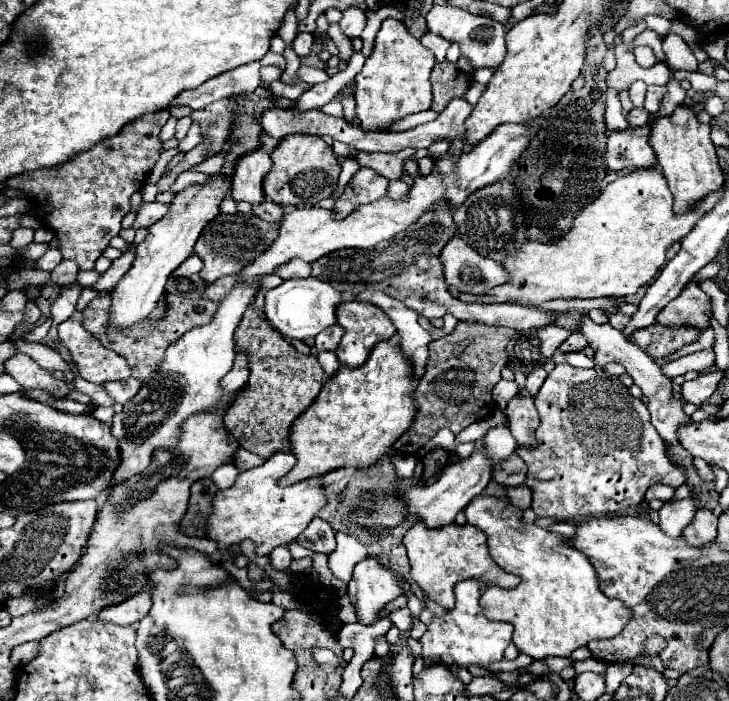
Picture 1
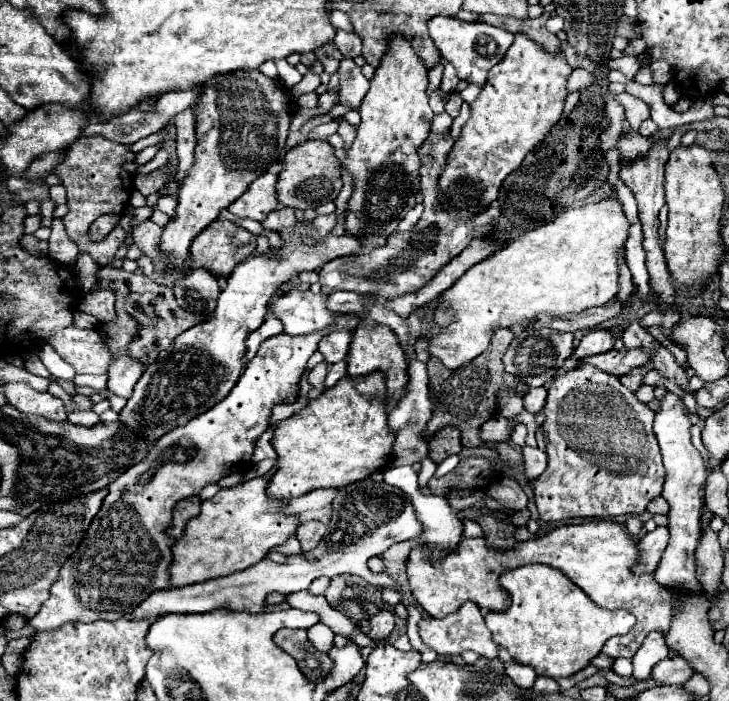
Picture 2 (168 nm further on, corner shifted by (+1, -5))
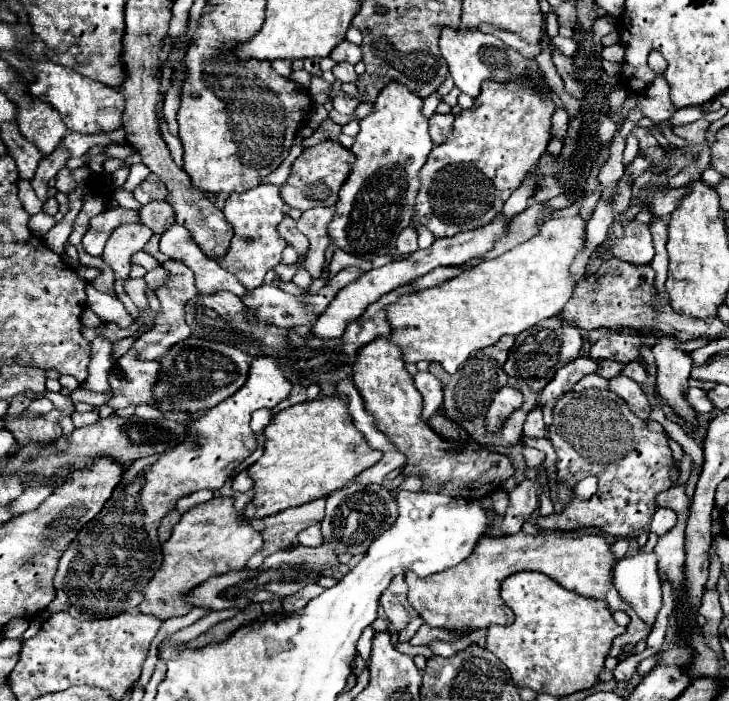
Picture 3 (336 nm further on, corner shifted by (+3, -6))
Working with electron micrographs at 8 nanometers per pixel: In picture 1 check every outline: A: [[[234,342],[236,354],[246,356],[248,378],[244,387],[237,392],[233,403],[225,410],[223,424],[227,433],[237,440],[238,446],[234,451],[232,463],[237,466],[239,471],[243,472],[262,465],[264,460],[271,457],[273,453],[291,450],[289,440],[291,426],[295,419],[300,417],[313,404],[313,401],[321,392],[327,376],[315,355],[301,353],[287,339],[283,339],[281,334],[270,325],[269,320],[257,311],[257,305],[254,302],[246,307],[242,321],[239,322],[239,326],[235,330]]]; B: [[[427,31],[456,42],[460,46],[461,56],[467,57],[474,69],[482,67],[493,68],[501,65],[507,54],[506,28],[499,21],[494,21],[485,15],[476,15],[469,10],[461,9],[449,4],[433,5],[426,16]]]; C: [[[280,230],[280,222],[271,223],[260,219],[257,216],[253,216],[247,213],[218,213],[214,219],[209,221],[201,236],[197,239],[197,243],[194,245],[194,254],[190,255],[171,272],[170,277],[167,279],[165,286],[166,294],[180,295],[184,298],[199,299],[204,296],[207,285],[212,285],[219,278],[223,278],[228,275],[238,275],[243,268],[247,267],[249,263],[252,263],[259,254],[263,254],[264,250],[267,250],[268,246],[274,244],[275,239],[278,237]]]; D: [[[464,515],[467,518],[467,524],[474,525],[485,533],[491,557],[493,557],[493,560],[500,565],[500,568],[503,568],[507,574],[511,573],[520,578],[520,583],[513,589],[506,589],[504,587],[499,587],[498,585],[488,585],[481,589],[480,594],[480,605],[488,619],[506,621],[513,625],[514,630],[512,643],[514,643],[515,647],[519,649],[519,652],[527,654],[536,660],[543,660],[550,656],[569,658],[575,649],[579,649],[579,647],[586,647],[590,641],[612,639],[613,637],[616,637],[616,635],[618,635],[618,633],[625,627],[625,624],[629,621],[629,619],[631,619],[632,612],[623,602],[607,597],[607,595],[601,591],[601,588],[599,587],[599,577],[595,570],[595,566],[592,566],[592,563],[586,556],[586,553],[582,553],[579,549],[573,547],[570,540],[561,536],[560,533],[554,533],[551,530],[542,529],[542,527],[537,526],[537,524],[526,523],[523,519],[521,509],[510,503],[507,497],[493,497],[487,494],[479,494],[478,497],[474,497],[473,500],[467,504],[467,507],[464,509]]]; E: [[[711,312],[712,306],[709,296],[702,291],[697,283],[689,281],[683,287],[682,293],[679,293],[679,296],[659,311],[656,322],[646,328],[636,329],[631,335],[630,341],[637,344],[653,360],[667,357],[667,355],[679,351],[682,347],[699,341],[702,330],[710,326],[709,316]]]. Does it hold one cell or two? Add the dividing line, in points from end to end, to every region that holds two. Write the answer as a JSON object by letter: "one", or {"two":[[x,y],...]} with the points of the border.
{"A":{"two":[[238,446],[246,448],[260,456],[263,460]]},"B":"one","C":{"two":[[194,254],[202,261],[199,276],[206,285]]},"D":"one","E":{"two":[[656,322],[665,325],[691,325],[702,329]]}}

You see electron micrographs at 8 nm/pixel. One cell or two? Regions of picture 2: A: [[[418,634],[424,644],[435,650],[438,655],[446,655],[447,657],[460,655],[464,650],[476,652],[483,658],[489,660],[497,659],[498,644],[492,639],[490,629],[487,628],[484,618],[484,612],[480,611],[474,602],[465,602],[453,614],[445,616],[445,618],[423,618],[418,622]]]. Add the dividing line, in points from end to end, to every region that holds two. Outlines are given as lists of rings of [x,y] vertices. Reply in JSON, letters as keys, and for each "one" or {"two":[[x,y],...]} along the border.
{"A":"one"}

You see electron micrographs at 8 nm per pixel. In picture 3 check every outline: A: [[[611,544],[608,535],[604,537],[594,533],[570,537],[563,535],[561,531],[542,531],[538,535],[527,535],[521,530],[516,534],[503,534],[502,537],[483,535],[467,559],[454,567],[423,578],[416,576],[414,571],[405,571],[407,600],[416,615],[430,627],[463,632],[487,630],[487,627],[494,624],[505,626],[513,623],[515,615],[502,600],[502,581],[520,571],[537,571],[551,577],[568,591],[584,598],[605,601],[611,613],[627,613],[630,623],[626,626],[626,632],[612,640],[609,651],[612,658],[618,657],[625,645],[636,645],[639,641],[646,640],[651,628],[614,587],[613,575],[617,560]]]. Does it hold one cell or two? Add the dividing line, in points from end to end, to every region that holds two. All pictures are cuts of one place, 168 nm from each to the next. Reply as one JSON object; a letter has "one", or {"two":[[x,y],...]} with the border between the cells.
{"A":"one"}

